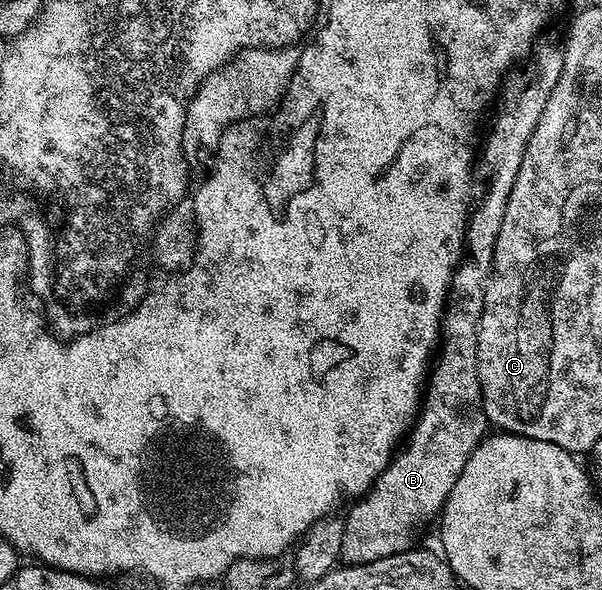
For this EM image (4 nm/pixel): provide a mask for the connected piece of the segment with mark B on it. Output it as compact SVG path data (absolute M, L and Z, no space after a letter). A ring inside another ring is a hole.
M559 44L548 45L540 53L540 62L536 65L536 70L533 71L529 77L513 76L511 80L503 86L502 101L504 97L504 106L500 109L500 114L496 117L496 122L492 125L492 131L488 135L488 146L483 146L482 161L484 157L484 169L488 172L488 190L484 193L484 198L475 202L474 208L469 216L468 224L466 226L466 252L463 254L462 260L456 266L456 273L452 276L452 287L448 290L448 304L444 310L444 319L442 322L442 340L438 346L438 356L435 358L434 364L430 369L430 376L426 381L426 392L422 397L422 404L416 419L416 424L412 426L410 432L407 434L406 440L403 442L402 448L397 452L396 456L392 458L392 462L387 465L382 471L382 475L378 475L376 482L372 484L372 488L355 502L356 505L349 511L348 517L343 518L344 534L342 535L342 549L340 556L347 564L350 565L365 565L371 561L377 561L383 557L389 557L395 553L404 553L407 549L413 548L414 541L412 536L416 533L416 528L419 525L424 525L428 520L439 518L446 499L450 495L450 491L454 491L454 483L458 483L458 475L462 475L462 467L466 467L466 459L470 459L470 455L479 446L480 442L484 440L486 434L490 429L490 422L488 416L484 413L484 400L482 399L482 387L478 379L478 331L480 330L480 320L482 319L482 307L486 303L486 287L488 286L488 278L492 275L492 260L494 259L494 247L498 239L498 231L502 227L502 215L506 215L506 203L510 199L510 191L514 187L514 179L518 175L518 167L522 167L522 155L526 151L526 147L530 143L530 135L534 135L534 127L538 127L538 119L542 119L542 111L546 111L546 99L550 99L550 91L558 83L558 79L562 75L562 67L564 66L564 50Z

